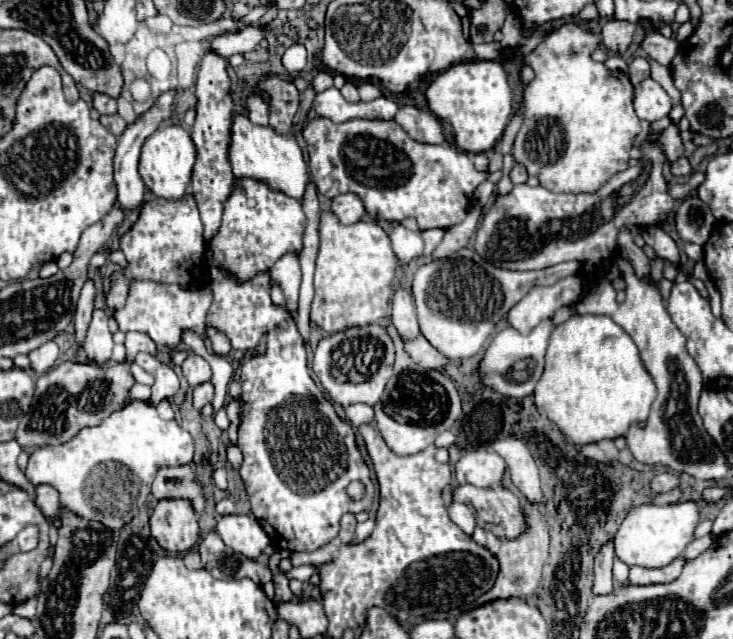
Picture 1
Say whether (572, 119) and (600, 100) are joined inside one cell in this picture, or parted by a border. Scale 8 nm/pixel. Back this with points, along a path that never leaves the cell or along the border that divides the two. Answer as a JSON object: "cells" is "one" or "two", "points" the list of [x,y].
{"cells":"one","points":[[586,108]]}

